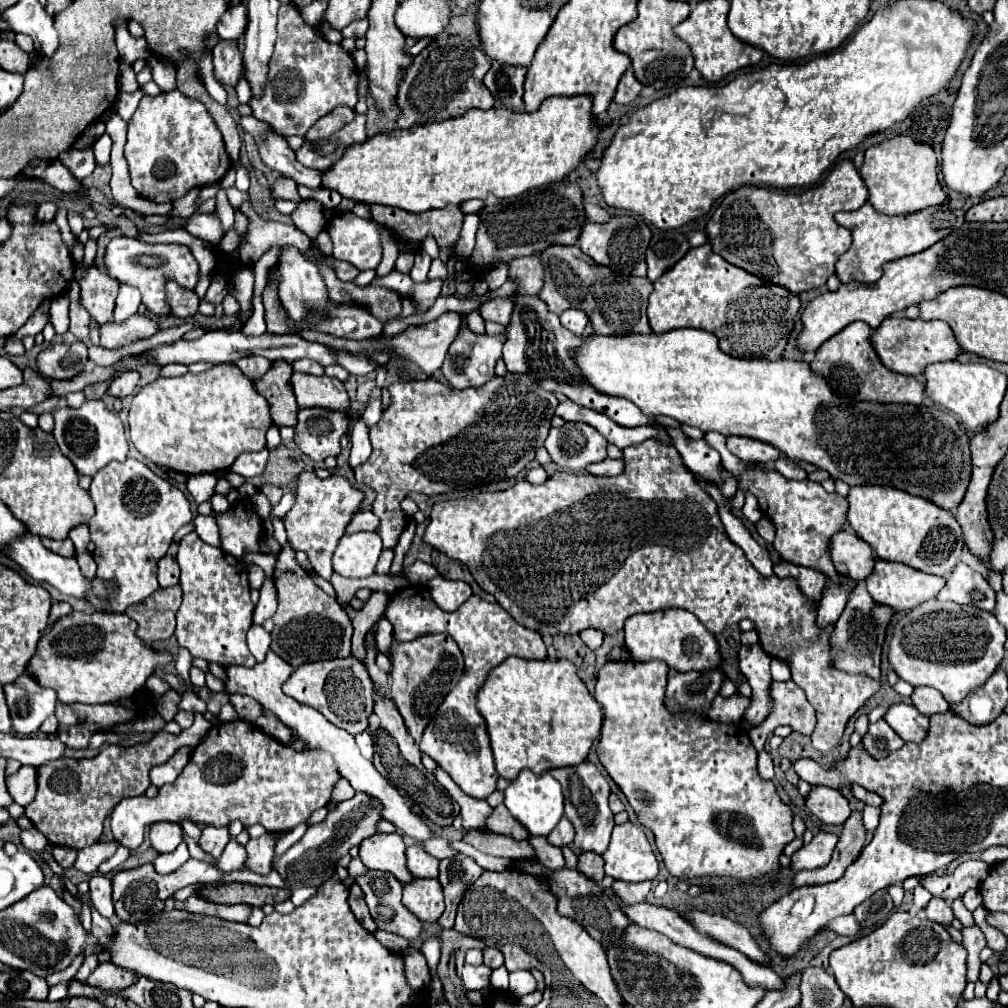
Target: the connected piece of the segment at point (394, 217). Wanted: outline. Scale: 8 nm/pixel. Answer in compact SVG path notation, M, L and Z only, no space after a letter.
M370 205L370 213L372 219L384 227L388 227L394 235L400 237L400 243L410 245L412 249L420 249L422 241L432 235L438 243L440 249L450 249L456 247L458 239L460 239L460 231L462 231L462 223L464 223L464 213L460 209L460 205L446 205L444 209L432 209L432 211L424 211L424 213L408 213L396 207L382 207L382 205Z

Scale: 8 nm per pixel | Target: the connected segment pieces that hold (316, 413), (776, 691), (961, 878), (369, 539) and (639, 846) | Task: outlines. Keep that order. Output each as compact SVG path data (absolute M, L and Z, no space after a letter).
M300 409L296 425L296 445L314 461L340 455L340 439L348 431L348 417L328 409Z
M772 681L770 685L770 699L772 709L758 727L752 729L752 745L756 751L762 751L764 739L778 727L788 725L792 731L802 735L812 735L816 717L814 707L808 703L806 695L802 695L802 689L796 687L794 681Z
M970 859L956 867L950 875L926 875L922 887L926 887L934 897L944 901L954 901L962 897L968 889L978 889L990 872L990 865L982 859Z
M358 531L338 541L332 563L342 577L370 577L382 551L378 533Z
M632 823L614 827L610 847L602 853L602 857L606 875L618 881L642 883L656 881L658 877L658 861L648 837Z

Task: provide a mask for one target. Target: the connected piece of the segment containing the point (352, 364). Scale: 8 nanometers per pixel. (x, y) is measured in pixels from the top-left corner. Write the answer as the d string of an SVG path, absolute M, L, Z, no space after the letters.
M340 355L338 357L338 365L342 365L350 375L356 377L368 375L370 371L376 369L376 365L370 359L366 359L366 357L352 357L352 355Z

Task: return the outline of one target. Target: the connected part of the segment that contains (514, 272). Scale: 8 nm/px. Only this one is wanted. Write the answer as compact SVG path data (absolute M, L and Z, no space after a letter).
M536 255L510 261L510 277L520 283L518 293L528 293L528 295L538 295L544 283L544 271Z

